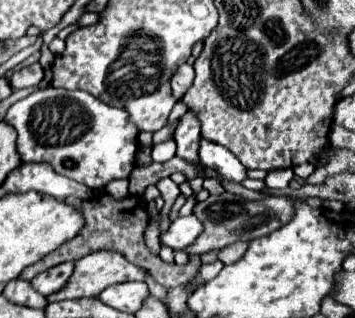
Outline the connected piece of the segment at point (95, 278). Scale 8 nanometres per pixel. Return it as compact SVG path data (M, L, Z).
M94 252L92 256L84 256L74 262L74 274L70 276L68 284L46 296L48 302L66 300L66 298L84 298L84 296L100 296L100 292L108 286L130 282L130 280L144 280L146 272L134 264L128 264L116 252Z

